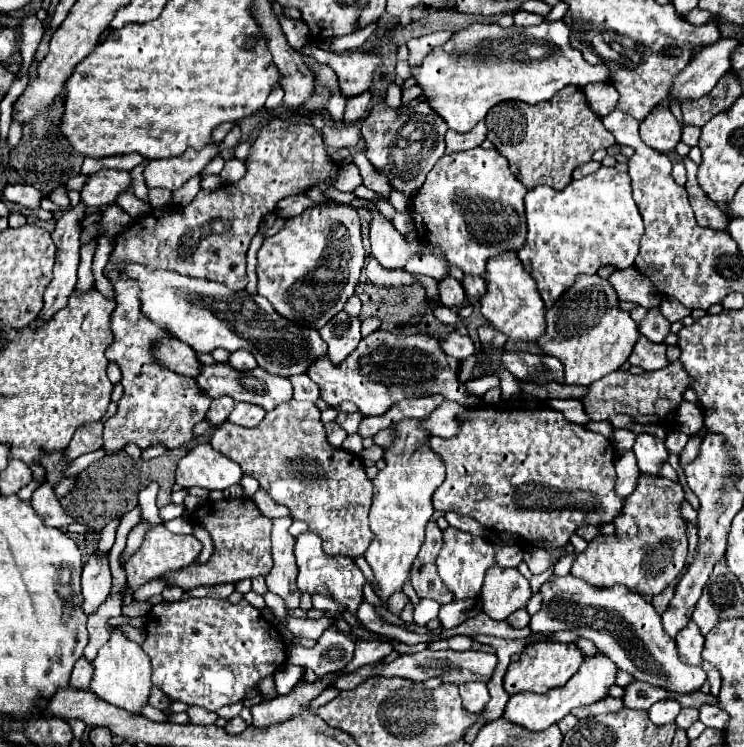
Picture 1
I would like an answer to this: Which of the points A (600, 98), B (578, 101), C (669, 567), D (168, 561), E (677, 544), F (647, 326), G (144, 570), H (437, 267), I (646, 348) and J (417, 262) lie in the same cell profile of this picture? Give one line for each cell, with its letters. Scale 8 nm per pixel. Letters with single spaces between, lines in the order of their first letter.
A
B
C E
D G
F
H J
I

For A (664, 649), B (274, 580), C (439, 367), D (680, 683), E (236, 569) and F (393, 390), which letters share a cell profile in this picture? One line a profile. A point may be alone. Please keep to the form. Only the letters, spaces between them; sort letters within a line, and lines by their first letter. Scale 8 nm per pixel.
A D
B
C F
E

